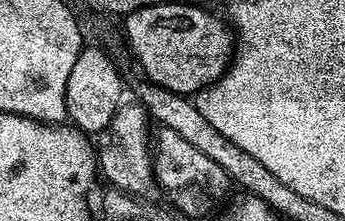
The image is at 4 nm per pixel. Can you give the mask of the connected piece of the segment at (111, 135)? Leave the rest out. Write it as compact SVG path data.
M121 105L110 117L110 125L99 132L95 140L94 150L96 162L101 176L109 179L111 186L117 191L123 191L125 195L133 195L135 199L145 201L157 194L156 174L152 168L152 153L150 150L150 120L147 111L139 105Z

